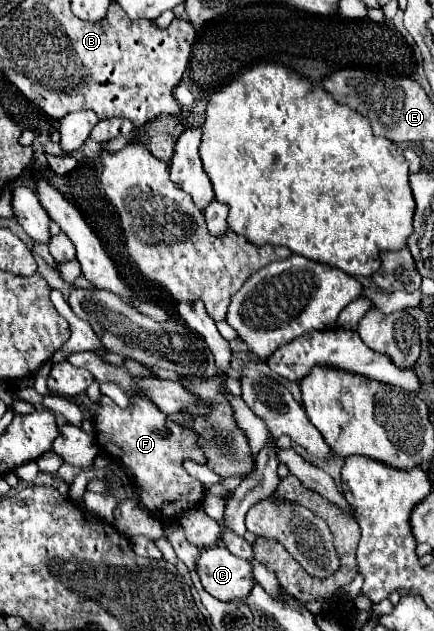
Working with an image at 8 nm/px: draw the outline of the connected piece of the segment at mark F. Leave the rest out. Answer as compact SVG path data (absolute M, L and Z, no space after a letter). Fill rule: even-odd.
M80 393L76 395L76 403L82 409L92 411L94 429L100 437L96 439L98 447L110 453L110 457L122 461L122 465L132 473L136 499L142 503L146 511L150 511L156 519L172 521L178 515L202 505L206 489L198 479L190 477L184 469L186 459L200 465L208 463L202 447L198 445L200 435L196 431L170 421L168 415L160 411L146 395L130 397L128 409L118 407L106 395L102 395L98 403L92 403L86 393ZM164 515L168 519L164 519Z

